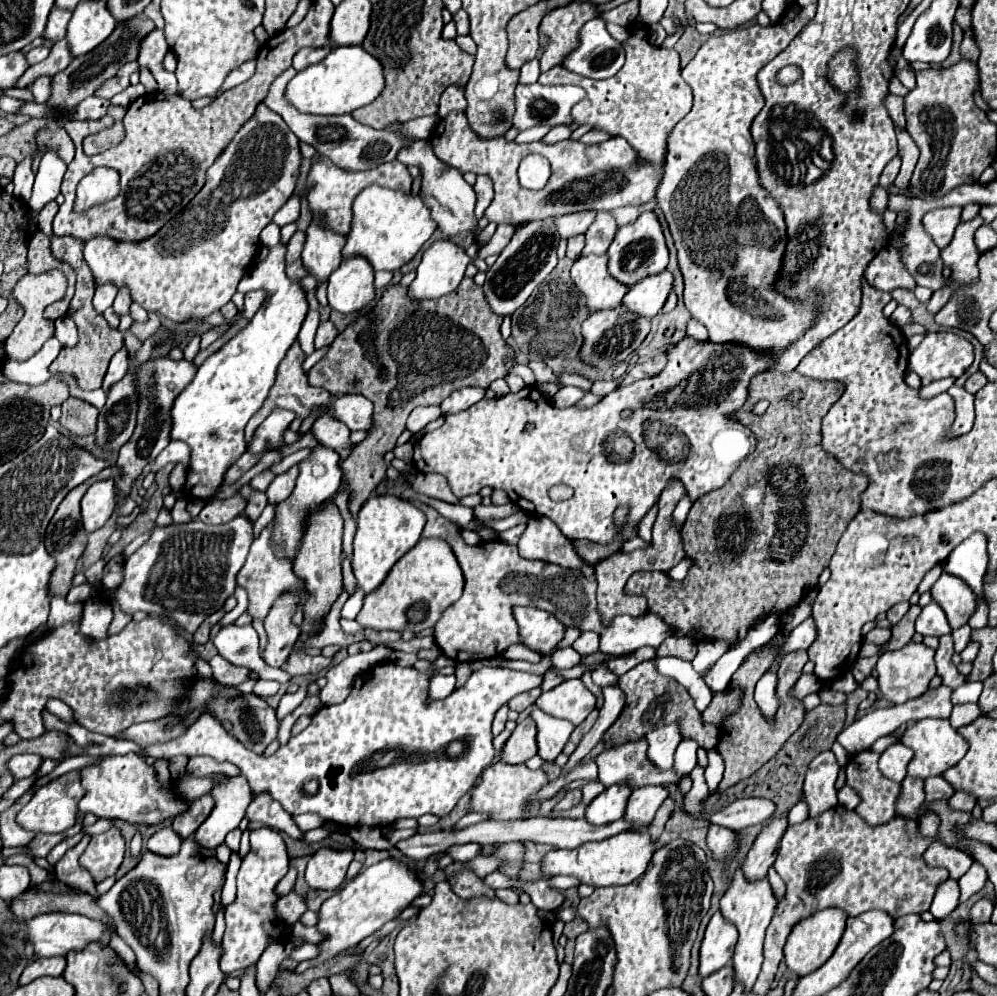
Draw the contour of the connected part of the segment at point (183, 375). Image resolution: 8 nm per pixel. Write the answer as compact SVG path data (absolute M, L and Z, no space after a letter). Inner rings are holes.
M155 357L149 359L149 363L139 363L135 369L137 375L137 391L139 391L139 411L137 411L137 427L129 439L119 451L119 471L121 481L117 483L119 491L123 495L129 493L133 479L143 471L143 467L153 461L167 445L169 445L169 429L171 429L171 409L173 399L187 387L189 381L193 381L193 375L197 373L197 365L187 359L171 359L171 357Z

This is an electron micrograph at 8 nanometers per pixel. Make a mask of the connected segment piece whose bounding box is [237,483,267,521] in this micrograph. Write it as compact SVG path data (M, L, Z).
M245 483L245 485L237 491L237 495L241 495L241 497L247 501L245 515L249 515L249 519L255 521L255 519L261 515L263 507L267 505L267 495L265 495L265 493L259 493L259 491L253 491L249 483Z

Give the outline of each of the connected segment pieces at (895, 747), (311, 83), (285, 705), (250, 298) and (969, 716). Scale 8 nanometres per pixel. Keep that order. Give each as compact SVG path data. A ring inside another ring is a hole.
M893 743L889 745L881 757L879 757L879 771L883 777L901 783L905 779L905 767L911 761L913 751L909 751L909 747L901 745L901 743Z
M359 45L335 47L323 61L309 65L291 79L285 89L285 99L303 113L311 115L343 115L363 105L369 105L381 91L385 79L381 63L363 51Z
M301 683L301 687L299 687L297 693L293 693L293 695L287 693L287 695L281 697L279 707L277 707L277 719L279 719L279 721L281 721L283 717L287 717L295 707L301 705L301 701L303 701L305 695L307 695L307 685L309 685L309 683Z
M251 291L245 294L244 310L239 315L243 315L245 319L251 319L255 315L255 311L261 307L263 299L265 299L265 291Z
M963 703L963 705L955 705L953 707L953 713L951 713L951 725L953 727L961 727L961 725L967 725L971 723L973 719L977 719L981 715L977 703Z

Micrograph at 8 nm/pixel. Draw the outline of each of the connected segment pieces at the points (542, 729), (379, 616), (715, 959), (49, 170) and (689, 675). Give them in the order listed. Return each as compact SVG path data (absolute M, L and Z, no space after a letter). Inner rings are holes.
M533 709L529 715L535 723L537 723L537 745L539 745L539 755L545 761L553 761L557 757L557 753L563 751L569 735L573 733L575 725L565 721L565 719L557 719L551 717L547 713L543 713L541 709Z
M419 539L417 545L411 551L407 551L393 565L393 569L389 571L385 581L377 587L377 591L371 591L365 595L363 609L357 615L357 623L363 627L369 627L369 629L375 629L375 631L411 629L415 633L421 633L429 627L435 627L435 623L439 621L443 611L463 595L463 585L465 585L465 577L463 577L461 565L457 563L457 557L453 555L453 549L441 539Z
M717 911L707 929L699 951L699 975L707 977L727 965L733 957L733 949L737 943L737 929L723 919Z
M57 155L41 159L41 165L35 175L33 197L29 201L29 207L33 211L39 211L47 201L53 201L59 195L59 185L65 175L65 169L67 165Z
M655 657L653 661L655 661L655 667L661 675L675 677L681 685L687 687L689 693L695 693L699 711L703 711L709 705L709 701L713 697L713 691L709 691L703 677L691 667L689 661L681 661L677 657Z

